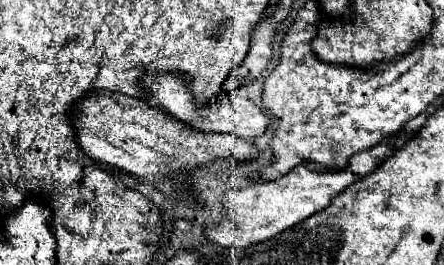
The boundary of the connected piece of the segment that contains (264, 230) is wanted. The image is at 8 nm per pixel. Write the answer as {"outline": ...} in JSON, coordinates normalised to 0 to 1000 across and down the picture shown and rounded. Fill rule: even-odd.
{"outline":[[[822,566],[786,596],[786,626],[759,649],[705,649],[682,611],[678,626],[664,626],[651,657],[615,687],[579,687],[547,717],[516,725],[507,838],[493,853],[471,853],[462,883],[475,913],[489,913],[498,928],[520,928],[520,936],[556,936],[592,906],[606,906],[619,883],[736,785],[759,732],[768,732],[782,702],[791,702],[795,687],[840,649],[849,619],[854,611],[849,611],[849,589],[840,589],[840,566]]]}

